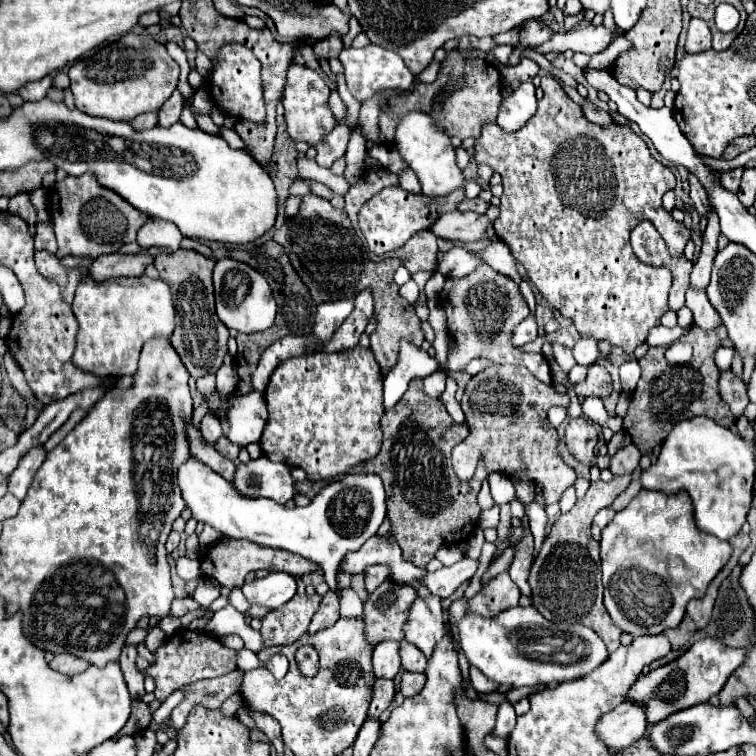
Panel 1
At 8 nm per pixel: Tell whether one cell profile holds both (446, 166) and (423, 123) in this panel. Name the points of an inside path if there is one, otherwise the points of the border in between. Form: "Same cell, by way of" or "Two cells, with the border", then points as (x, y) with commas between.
Same cell, by way of (437, 166)

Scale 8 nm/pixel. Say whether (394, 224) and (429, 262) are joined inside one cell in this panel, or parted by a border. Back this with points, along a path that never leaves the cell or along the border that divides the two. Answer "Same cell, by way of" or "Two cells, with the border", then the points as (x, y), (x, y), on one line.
Two cells, with the border (367, 250), (378, 255), (397, 251), (407, 243), (407, 240), (413, 234), (429, 229)

